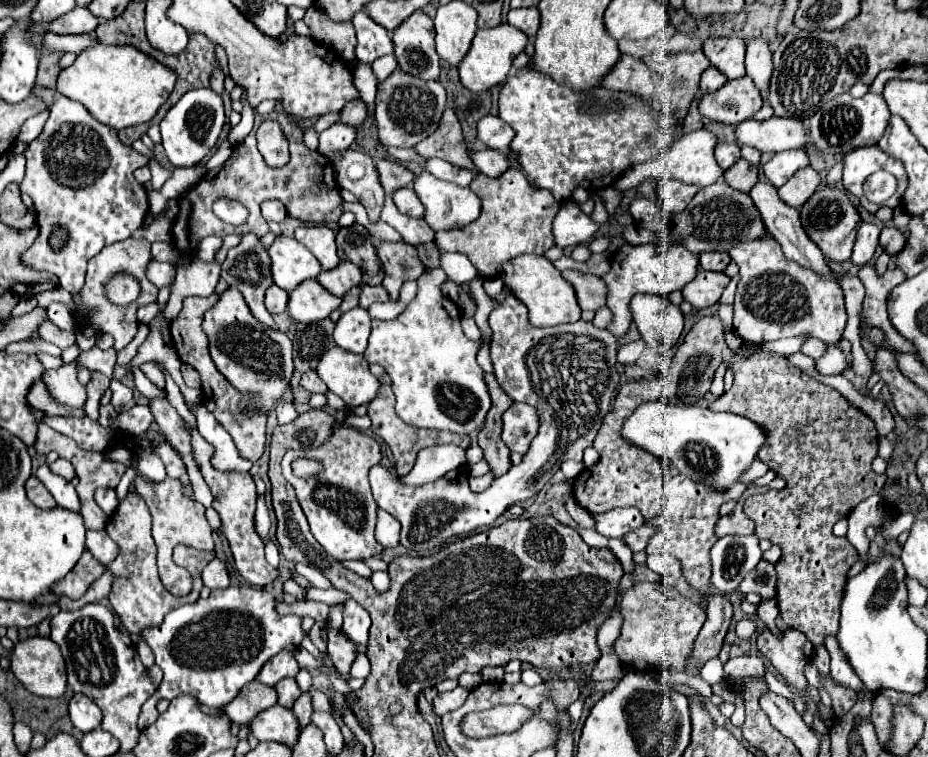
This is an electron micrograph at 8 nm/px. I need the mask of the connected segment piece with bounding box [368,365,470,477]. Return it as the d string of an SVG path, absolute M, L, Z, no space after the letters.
M370 365L370 371L378 377L380 381L380 391L376 395L376 399L370 401L368 405L368 417L372 419L372 431L390 447L394 459L396 459L396 471L398 475L406 475L414 461L416 461L416 455L420 449L424 447L430 447L430 445L440 445L440 443L454 443L462 449L468 449L470 447L470 437L468 435L454 435L454 433L446 433L446 431L430 431L430 429L414 429L406 423L402 423L402 419L398 419L396 411L394 411L394 393L392 393L392 387L390 387L390 377L386 375L386 371L380 367L380 365Z

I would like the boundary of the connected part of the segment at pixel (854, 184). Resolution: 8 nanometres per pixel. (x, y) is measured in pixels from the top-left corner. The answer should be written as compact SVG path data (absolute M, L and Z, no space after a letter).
M872 145L872 147L862 147L858 151L850 151L844 155L844 177L842 177L842 185L846 191L850 191L852 195L856 195L860 199L860 205L870 211L870 213L876 213L880 209L880 205L874 205L874 203L868 203L864 193L862 193L862 183L868 175L872 175L874 171L888 171L892 175L896 175L898 179L898 189L896 193L884 203L888 207L896 207L900 205L902 201L902 195L904 195L904 189L908 187L908 175L904 171L904 165L890 157L890 155L882 155L882 151Z

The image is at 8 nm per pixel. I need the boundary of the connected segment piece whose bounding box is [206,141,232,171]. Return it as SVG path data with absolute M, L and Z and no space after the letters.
M222 141L218 147L216 147L216 153L206 161L206 169L214 169L214 167L222 167L222 163L230 157L232 153L232 145L228 141Z

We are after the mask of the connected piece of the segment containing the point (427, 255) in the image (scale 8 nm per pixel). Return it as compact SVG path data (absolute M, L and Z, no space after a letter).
M433 242L420 244L417 246L418 257L423 264L430 268L440 266L440 254Z

